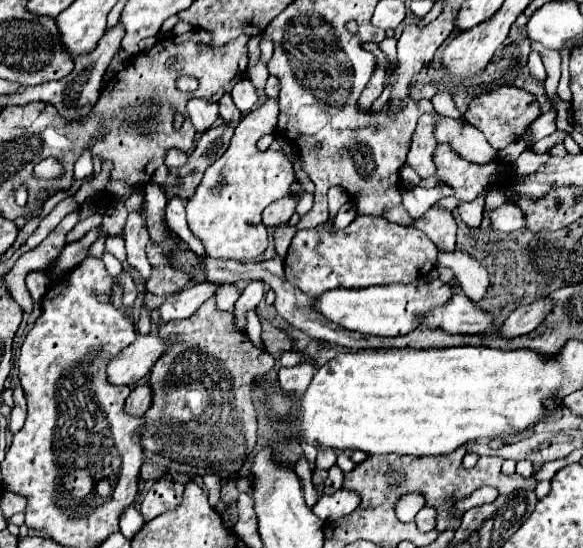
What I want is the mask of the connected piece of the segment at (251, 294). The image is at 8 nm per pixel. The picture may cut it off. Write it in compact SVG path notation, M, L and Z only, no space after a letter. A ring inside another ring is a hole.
M252 280L244 288L240 300L236 302L236 312L234 312L234 316L236 316L236 328L246 328L246 318L244 318L246 310L256 308L262 298L264 298L264 282L262 280Z

